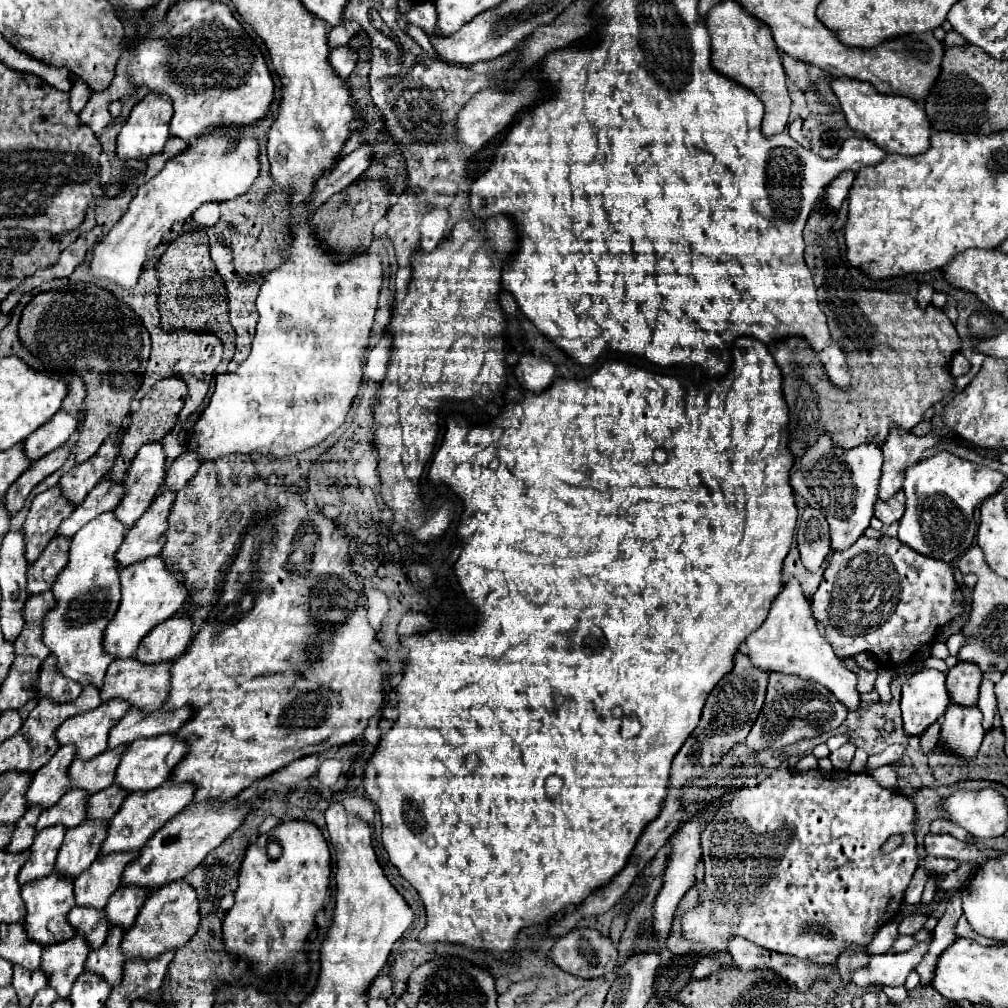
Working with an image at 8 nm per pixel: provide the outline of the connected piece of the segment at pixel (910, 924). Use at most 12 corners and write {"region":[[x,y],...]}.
{"region":[[912,914],[900,922],[900,934],[914,936],[924,928],[926,916]]}

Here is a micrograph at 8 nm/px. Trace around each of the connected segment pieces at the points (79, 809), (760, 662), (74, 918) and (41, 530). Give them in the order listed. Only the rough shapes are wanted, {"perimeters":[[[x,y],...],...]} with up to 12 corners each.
{"perimeters":[[[70,790],[40,814],[36,830],[86,820],[86,794]],[[792,578],[746,638],[762,672],[818,682],[848,710],[858,678]],[[74,906],[72,928],[92,948],[106,942],[110,926],[102,910]],[[58,486],[32,500],[26,558],[36,562],[76,506]]]}

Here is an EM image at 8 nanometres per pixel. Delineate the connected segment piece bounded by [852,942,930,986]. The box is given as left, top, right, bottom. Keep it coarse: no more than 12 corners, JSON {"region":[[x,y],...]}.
{"region":[[928,950],[878,954],[854,972],[856,986],[902,986]]}

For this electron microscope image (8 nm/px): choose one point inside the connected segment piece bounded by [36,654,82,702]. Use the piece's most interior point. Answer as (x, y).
(51, 684)

